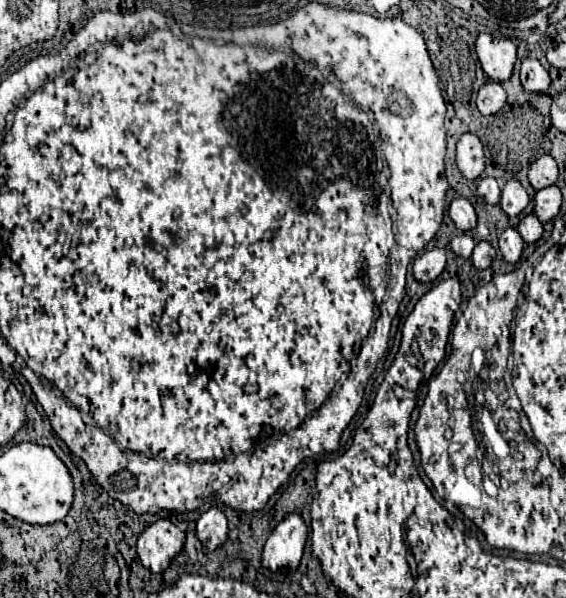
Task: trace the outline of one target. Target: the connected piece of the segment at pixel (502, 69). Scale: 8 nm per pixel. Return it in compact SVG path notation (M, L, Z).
M478 34L476 38L476 54L482 70L498 82L510 78L514 62L516 62L516 44L506 38L496 38L492 34Z

